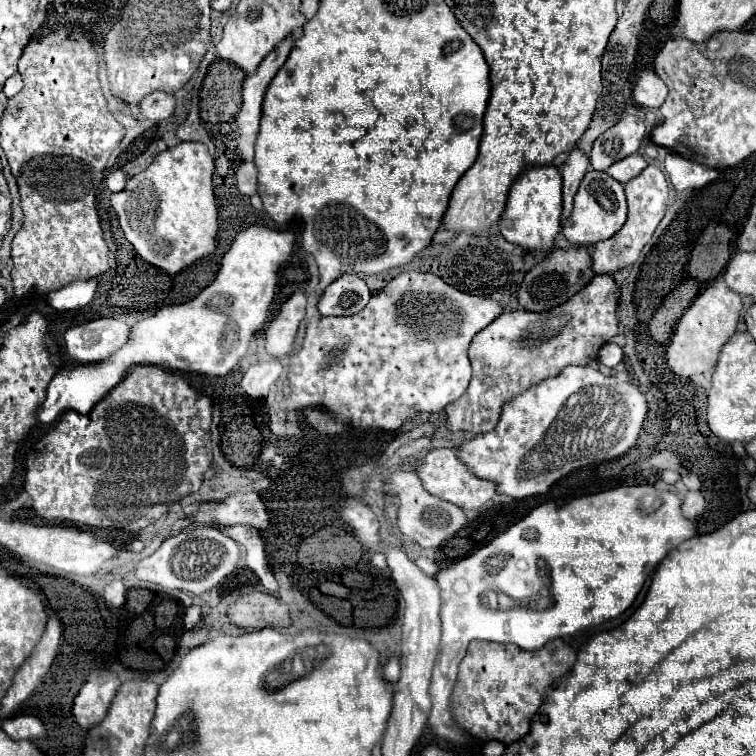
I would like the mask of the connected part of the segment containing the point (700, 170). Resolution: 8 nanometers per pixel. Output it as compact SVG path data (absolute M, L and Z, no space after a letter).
M669 153L665 157L665 171L673 183L675 189L701 189L713 179L717 179L717 169L705 167L701 163L695 163L691 159L685 159L677 153Z

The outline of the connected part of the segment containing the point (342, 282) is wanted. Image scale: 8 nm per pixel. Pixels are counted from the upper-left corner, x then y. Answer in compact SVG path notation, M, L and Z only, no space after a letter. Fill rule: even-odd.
M347 273L325 289L317 307L321 315L355 315L367 305L369 299L371 293L365 281L355 273Z

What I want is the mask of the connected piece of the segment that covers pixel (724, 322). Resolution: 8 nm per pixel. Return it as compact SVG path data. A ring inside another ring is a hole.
M721 279L711 281L699 293L699 297L693 301L693 305L683 313L683 317L677 323L677 329L671 337L669 347L667 347L669 367L681 377L705 373L711 367L715 367L721 347L737 331L737 321L739 321L741 309L743 309L741 297L735 291L727 289L727 285Z

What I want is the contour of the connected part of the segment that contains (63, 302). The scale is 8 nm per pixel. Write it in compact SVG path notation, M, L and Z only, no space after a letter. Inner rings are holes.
M95 279L91 281L75 281L65 285L63 289L57 289L53 293L47 295L49 305L55 307L57 311L69 311L69 309L77 309L83 307L87 303L91 303L93 293L95 293Z

